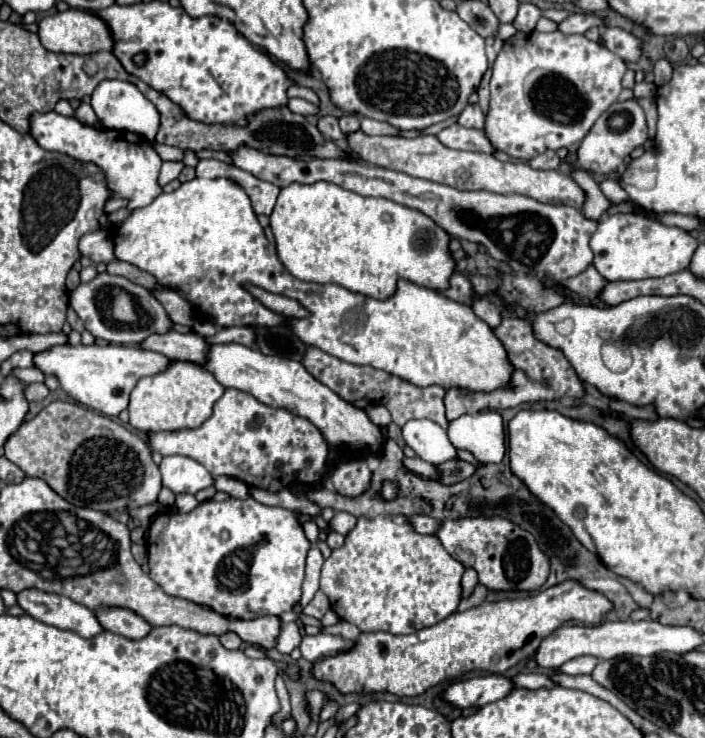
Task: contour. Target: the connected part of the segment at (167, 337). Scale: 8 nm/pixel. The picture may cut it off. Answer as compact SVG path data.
M174 330L164 332L162 336L158 336L158 334L148 336L140 344L140 348L154 350L154 352L166 354L166 356L176 358L176 360L188 360L188 362L198 362L198 364L204 362L206 352L208 352L208 344L204 342L202 336L198 336L194 332L180 334Z

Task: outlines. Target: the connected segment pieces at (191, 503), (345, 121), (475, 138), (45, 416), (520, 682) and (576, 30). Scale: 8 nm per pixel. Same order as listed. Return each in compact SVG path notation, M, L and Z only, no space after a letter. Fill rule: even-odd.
M178 494L176 495L174 510L180 512L189 512L198 506L199 502L196 500L194 495L191 494Z
M346 114L340 118L340 128L344 134L350 134L350 132L356 132L360 128L360 118L356 114Z
M452 124L452 126L444 128L438 134L438 140L444 146L456 148L456 150L472 150L472 152L486 152L486 154L494 154L496 152L496 148L490 144L490 140L486 140L486 132L484 130L462 128L460 124Z
M52 402L36 418L24 422L4 444L4 456L20 466L26 476L44 480L56 494L74 506L84 506L100 512L126 512L132 508L148 506L156 502L162 488L162 476L152 462L150 446L136 434L122 428L108 416L94 414L94 410L82 408L70 402Z
M516 674L512 676L512 684L518 686L518 688L530 688L530 690L536 690L536 688L542 688L542 686L554 686L554 682L550 682L550 678L546 674Z
M578 12L578 14L570 14L566 20L562 20L558 24L558 30L562 34L584 34L588 28L592 28L592 26L600 28L602 24L604 24L602 18L598 18L594 14L582 14L582 12Z

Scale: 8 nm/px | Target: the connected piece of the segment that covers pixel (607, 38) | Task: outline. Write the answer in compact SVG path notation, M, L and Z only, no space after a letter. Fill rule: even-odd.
M604 28L602 42L610 52L626 62L636 62L640 58L640 40L624 32L622 28Z

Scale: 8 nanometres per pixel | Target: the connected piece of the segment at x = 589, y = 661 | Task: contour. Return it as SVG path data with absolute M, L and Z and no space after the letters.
M578 656L574 660L568 660L566 664L560 666L560 672L564 674L572 674L572 676L578 676L578 674L592 674L592 670L596 668L600 660L594 658L594 656Z

